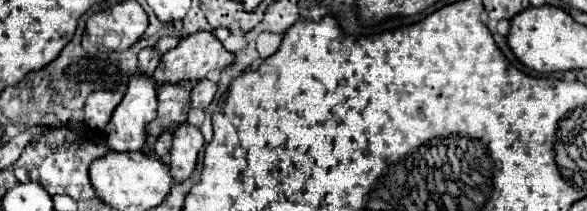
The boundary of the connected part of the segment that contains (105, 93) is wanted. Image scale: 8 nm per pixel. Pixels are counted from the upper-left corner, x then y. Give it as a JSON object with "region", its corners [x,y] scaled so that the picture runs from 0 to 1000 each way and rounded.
{"region":[[[172,427],[172,436],[158,436],[152,445],[148,483],[145,483],[145,588],[155,616],[175,626],[179,597],[189,569],[193,521],[203,502],[203,483],[210,474],[210,455],[196,427]]]}

